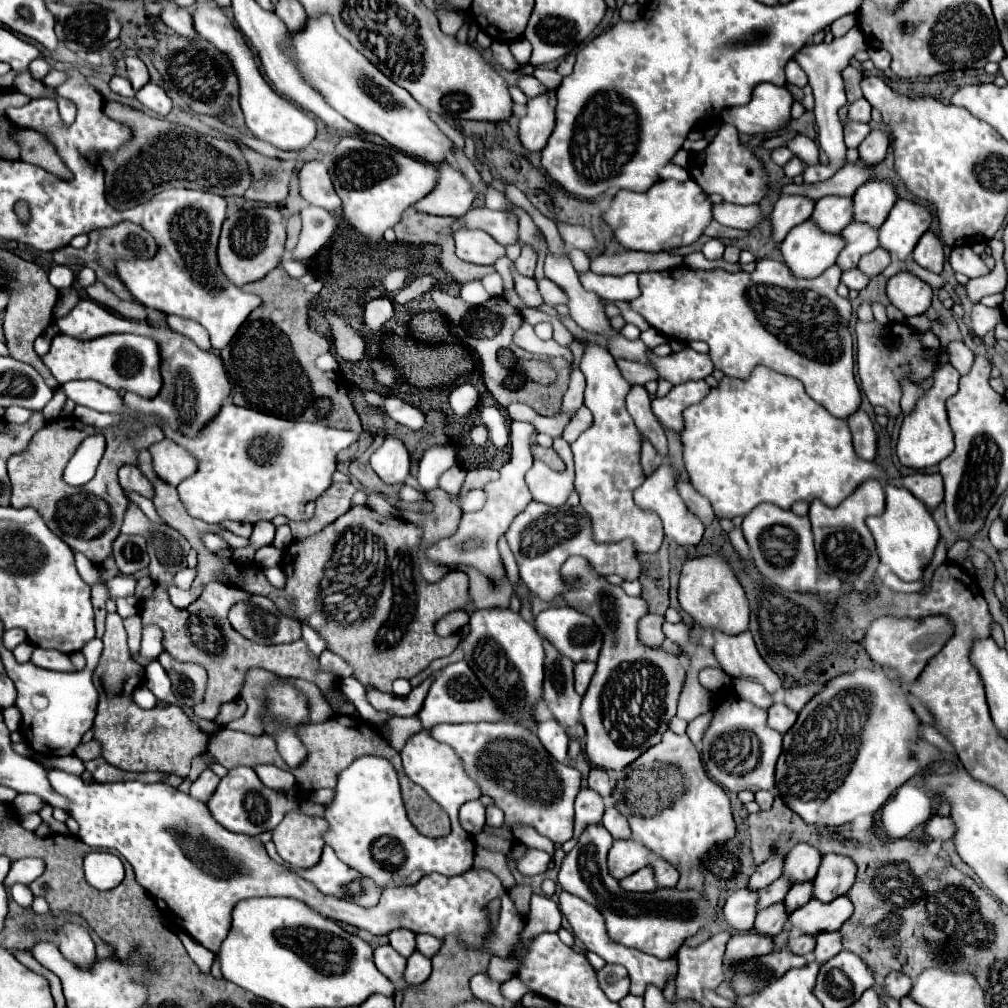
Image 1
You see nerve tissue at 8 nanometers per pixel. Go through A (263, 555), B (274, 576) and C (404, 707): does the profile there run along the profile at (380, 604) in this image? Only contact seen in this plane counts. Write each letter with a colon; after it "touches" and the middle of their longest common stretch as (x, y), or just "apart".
A: touches (258, 565)
B: touches (271, 583)
C: touches (379, 690)

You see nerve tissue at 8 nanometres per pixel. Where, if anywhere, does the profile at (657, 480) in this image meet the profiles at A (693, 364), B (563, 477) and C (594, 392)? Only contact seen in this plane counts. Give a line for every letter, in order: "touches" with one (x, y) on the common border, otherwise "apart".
A: apart
B: apart
C: touches (647, 510)

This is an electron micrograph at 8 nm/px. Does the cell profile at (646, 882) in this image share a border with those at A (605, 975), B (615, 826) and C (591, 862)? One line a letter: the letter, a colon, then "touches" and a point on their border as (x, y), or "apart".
A: apart
B: apart
C: touches (634, 892)

